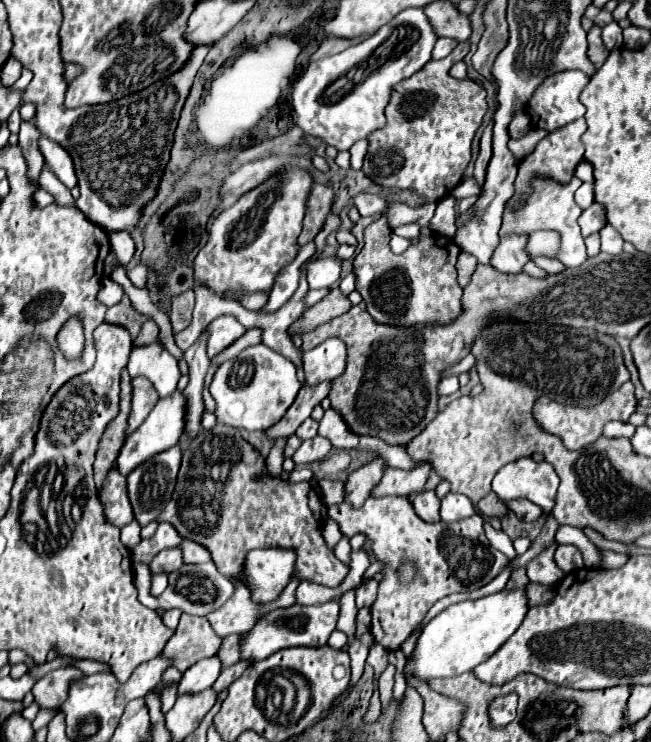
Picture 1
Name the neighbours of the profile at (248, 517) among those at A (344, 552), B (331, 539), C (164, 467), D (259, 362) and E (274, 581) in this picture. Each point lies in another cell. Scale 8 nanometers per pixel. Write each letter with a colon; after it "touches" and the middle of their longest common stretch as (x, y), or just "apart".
A: touches (339, 559)
B: touches (324, 538)
C: touches (175, 483)
D: touches (229, 425)
E: touches (266, 548)

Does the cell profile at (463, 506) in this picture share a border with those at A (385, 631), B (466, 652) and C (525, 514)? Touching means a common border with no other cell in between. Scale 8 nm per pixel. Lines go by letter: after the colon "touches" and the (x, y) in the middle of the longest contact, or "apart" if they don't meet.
A: touches (456, 520)
B: apart
C: apart

